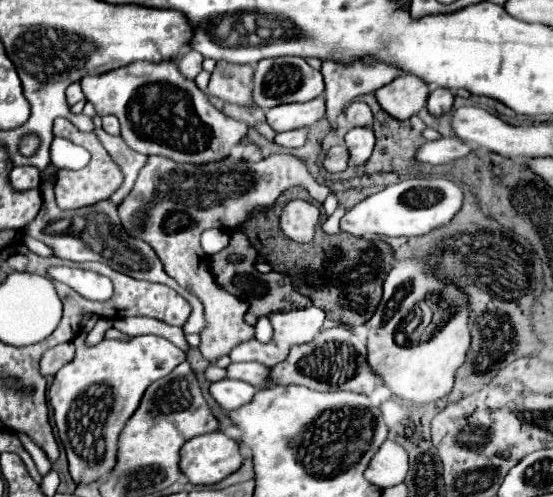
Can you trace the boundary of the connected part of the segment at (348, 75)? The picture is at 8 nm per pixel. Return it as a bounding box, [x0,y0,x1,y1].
[321,59,399,129]

